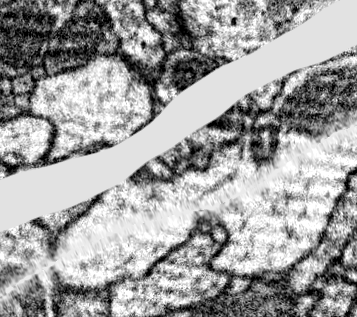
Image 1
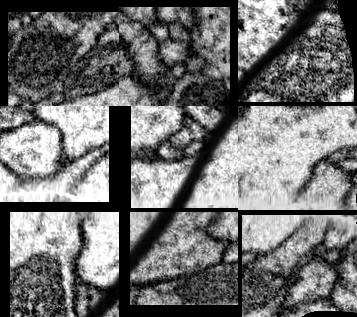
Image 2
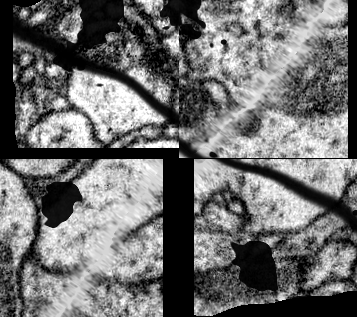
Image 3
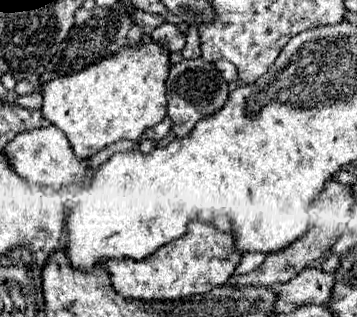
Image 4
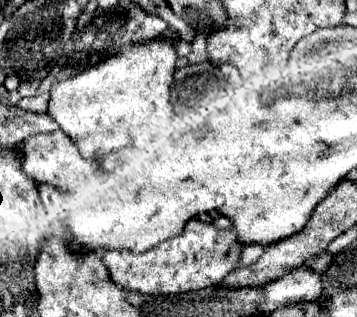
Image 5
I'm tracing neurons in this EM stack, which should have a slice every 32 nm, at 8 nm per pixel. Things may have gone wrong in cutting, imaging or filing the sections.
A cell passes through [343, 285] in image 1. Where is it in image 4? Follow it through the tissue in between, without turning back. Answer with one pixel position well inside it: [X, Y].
[311, 288]

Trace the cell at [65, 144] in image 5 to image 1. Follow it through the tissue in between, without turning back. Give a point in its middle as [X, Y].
[25, 141]

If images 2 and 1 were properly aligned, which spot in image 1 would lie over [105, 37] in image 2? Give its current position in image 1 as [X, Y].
[79, 4]

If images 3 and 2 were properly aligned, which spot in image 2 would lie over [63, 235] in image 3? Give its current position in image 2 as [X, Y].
[112, 252]

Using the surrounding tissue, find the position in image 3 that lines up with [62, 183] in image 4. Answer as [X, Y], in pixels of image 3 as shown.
[59, 174]

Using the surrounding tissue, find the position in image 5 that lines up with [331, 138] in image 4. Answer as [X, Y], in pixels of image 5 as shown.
[347, 136]

